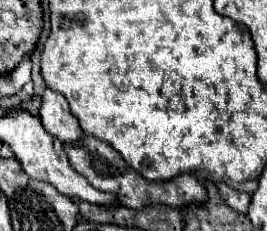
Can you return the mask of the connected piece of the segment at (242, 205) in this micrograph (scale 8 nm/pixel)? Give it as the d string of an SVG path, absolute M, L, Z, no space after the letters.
M223 181L217 183L217 189L219 189L221 197L225 197L225 201L231 205L231 209L237 209L237 213L247 213L247 207L249 207L249 201L251 201L251 197L247 193L231 189Z

